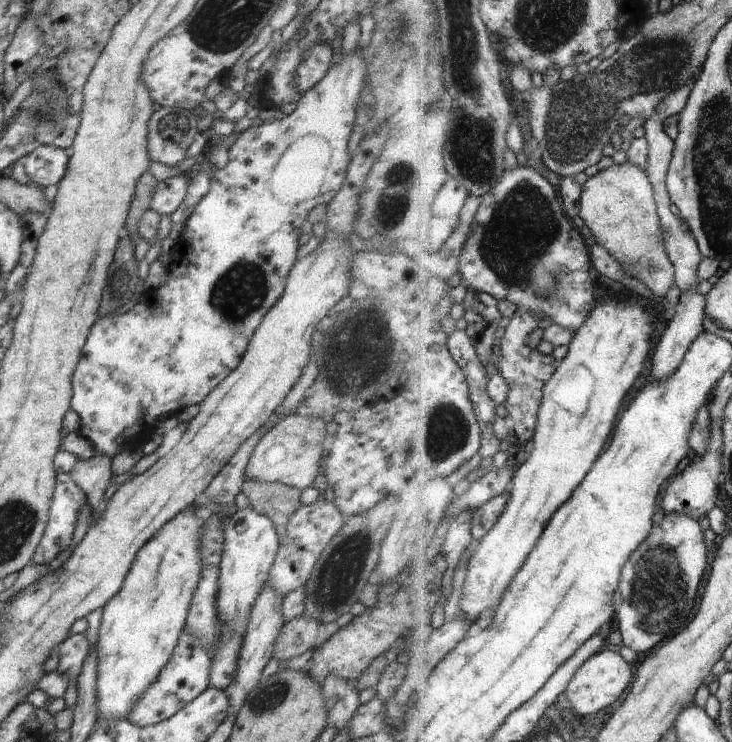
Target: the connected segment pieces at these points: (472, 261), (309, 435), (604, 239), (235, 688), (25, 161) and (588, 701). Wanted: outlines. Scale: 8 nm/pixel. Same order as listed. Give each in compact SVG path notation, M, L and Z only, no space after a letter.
M518 166L513 171L506 171L503 181L499 182L482 200L480 210L476 215L477 223L472 225L470 229L469 237L461 256L461 276L469 282L470 287L480 292L491 294L498 300L511 300L514 304L517 304L518 308L524 307L538 313L545 324L559 324L566 328L574 329L576 332L580 331L599 303L599 298L596 295L598 285L592 278L592 272L590 272L592 270L591 247L582 238L582 234L574 230L575 226L572 226L573 222L570 216L566 214L565 204L560 193L554 190L554 186L543 176L542 171Z
M286 415L266 432L256 445L245 467L245 478L254 483L284 483L299 491L312 487L327 454L324 451L324 436L329 429L331 426L326 425L318 415Z
M630 160L623 165L615 163L594 176L583 186L582 208L580 216L590 228L595 237L596 244L607 249L632 276L643 281L656 296L674 299L678 294L676 284L676 268L663 239L663 224L659 215L657 196L654 185L647 170L640 168Z
M264 585L257 601L253 604L253 612L251 613L242 648L238 655L235 679L229 688L224 691L229 700L228 715L240 710L248 693L254 690L254 687L259 683L262 677L262 670L273 658L275 642L281 633L282 627L285 625L284 619L282 619L282 601L282 593L277 593L270 585Z
M40 145L22 157L20 164L29 178L29 183L44 189L60 181L66 172L69 151L52 145Z
M607 647L581 666L581 669L575 674L574 680L571 680L566 693L570 697L573 708L579 714L584 716L598 714L600 710L618 702L618 698L622 698L622 694L632 688L635 680L632 663L620 654L620 648Z

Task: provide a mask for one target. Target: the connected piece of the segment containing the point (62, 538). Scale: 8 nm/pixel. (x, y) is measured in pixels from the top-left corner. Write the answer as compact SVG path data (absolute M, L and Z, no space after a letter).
M58 473L50 505L48 522L36 546L32 563L36 566L50 564L52 560L68 549L76 528L78 511L87 502L87 495L73 480L69 473Z

